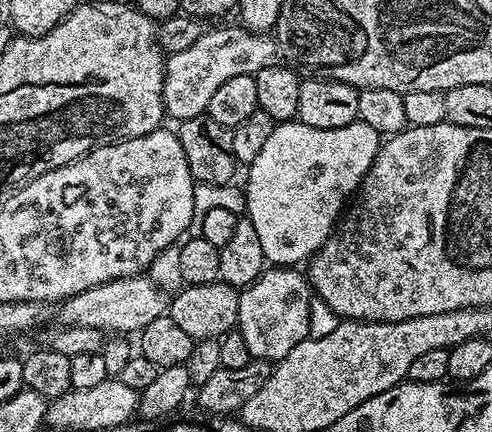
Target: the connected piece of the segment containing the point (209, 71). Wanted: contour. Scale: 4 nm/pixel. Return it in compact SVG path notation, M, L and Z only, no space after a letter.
M240 24L225 26L222 30L206 29L205 34L191 44L191 48L175 52L165 59L163 104L166 115L170 119L177 118L178 123L202 117L208 111L211 96L215 96L216 90L231 80L231 76L255 76L274 61L273 53L276 55L278 50L278 43L272 37L252 34Z

